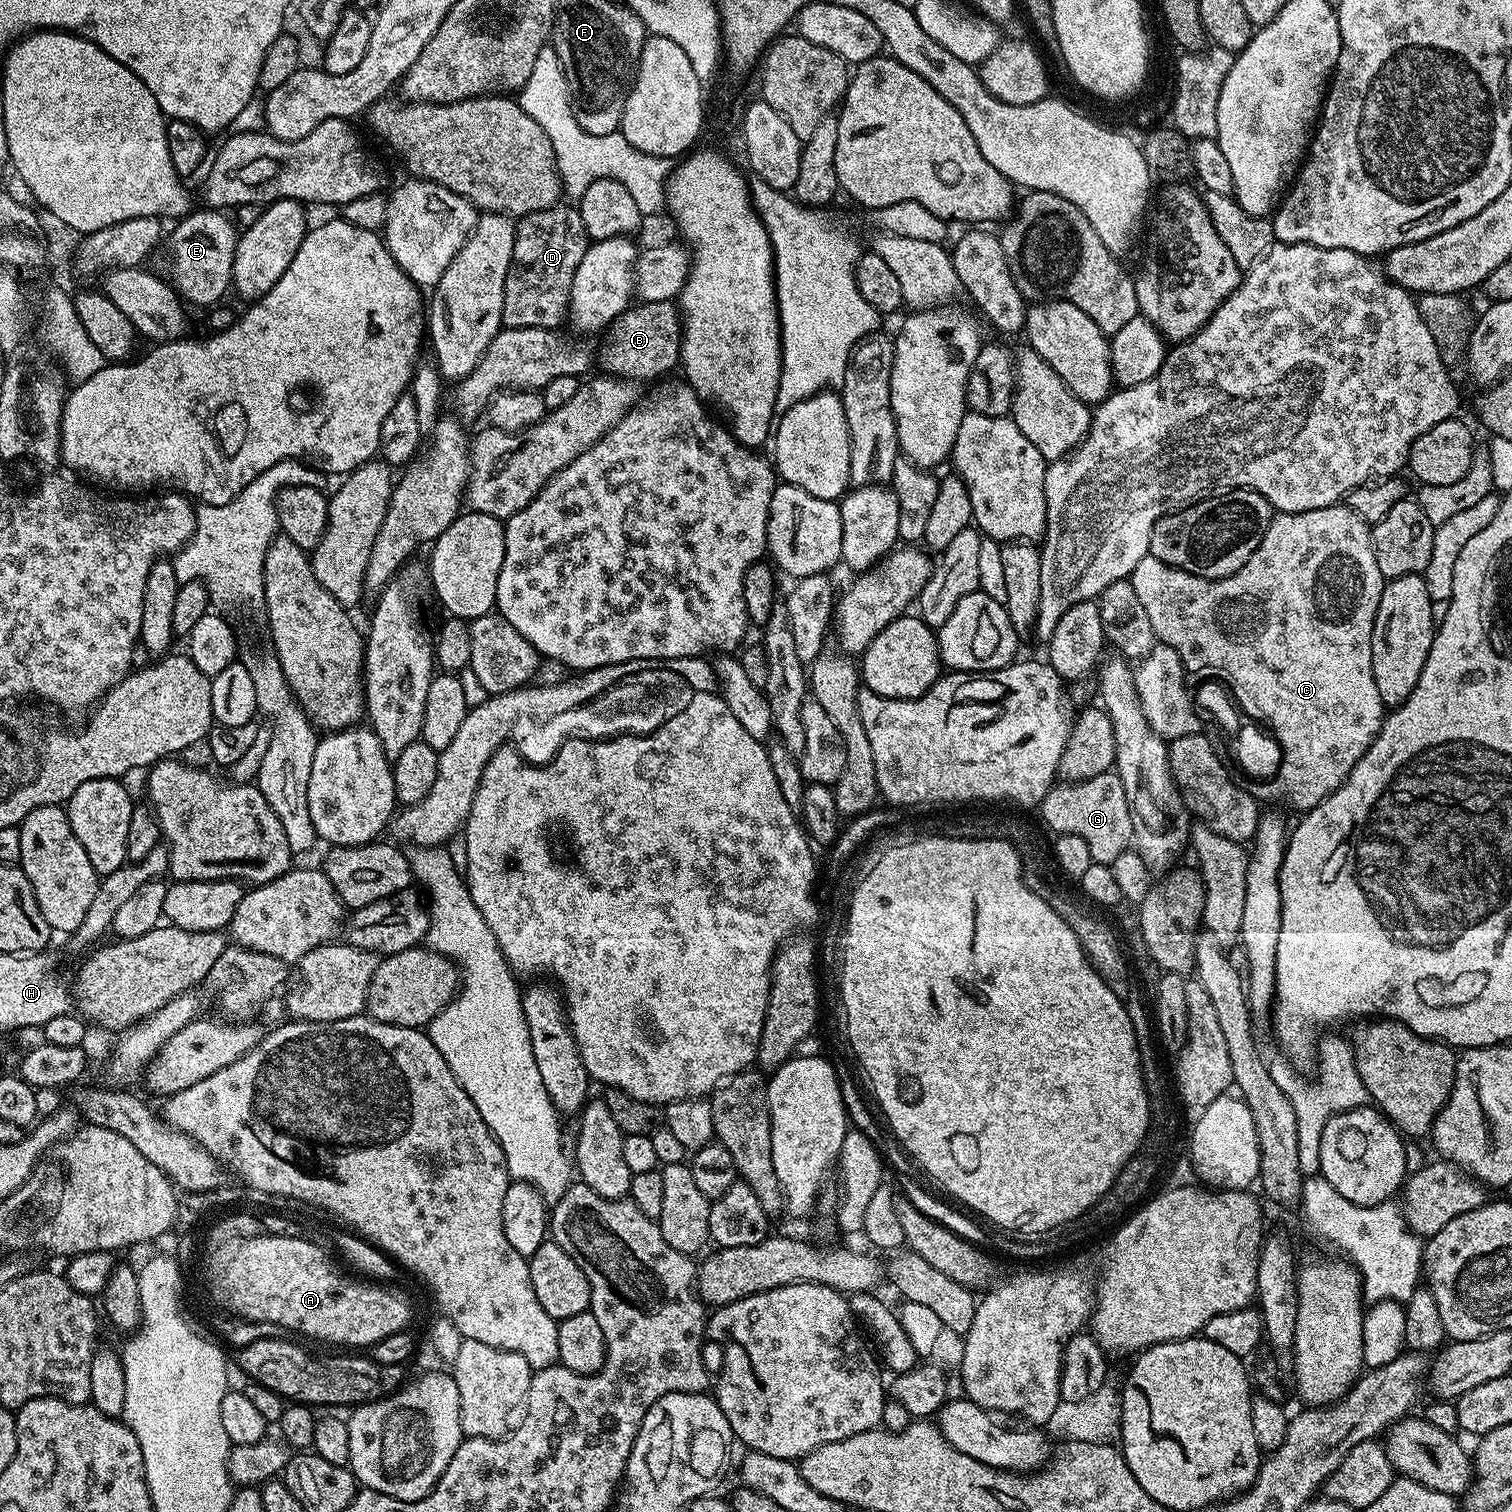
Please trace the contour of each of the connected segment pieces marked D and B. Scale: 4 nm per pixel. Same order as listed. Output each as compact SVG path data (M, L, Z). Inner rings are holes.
M561 202L555 208L547 208L546 210L538 210L531 212L528 216L519 217L516 220L516 237L514 238L514 258L510 262L510 270L506 274L506 286L504 287L504 301L502 302L502 314L504 315L503 327L505 328L547 328L549 330L559 329L560 323L565 323L566 313L568 311L568 299L570 298L570 290L574 282L574 270L578 270L578 262L582 262L582 254L586 254L589 246L588 235L586 234L586 226L582 226L582 218L580 217L579 207L572 206L567 208L567 203Z
M673 301L637 303L612 321L603 337L604 349L598 352L598 364L604 367L601 369L607 375L633 382L664 376L680 363L681 335L682 317L679 307Z

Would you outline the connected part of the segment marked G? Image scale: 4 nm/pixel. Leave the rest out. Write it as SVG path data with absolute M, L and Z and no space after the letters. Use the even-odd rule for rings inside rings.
M1115 771L1103 772L1094 778L1057 782L1039 804L1038 812L1044 815L1044 820L1053 828L1056 834L1078 834L1090 846L1093 864L1112 865L1118 854L1129 851L1133 847L1132 823L1130 822L1130 806L1126 802L1126 790L1122 790L1122 782Z

